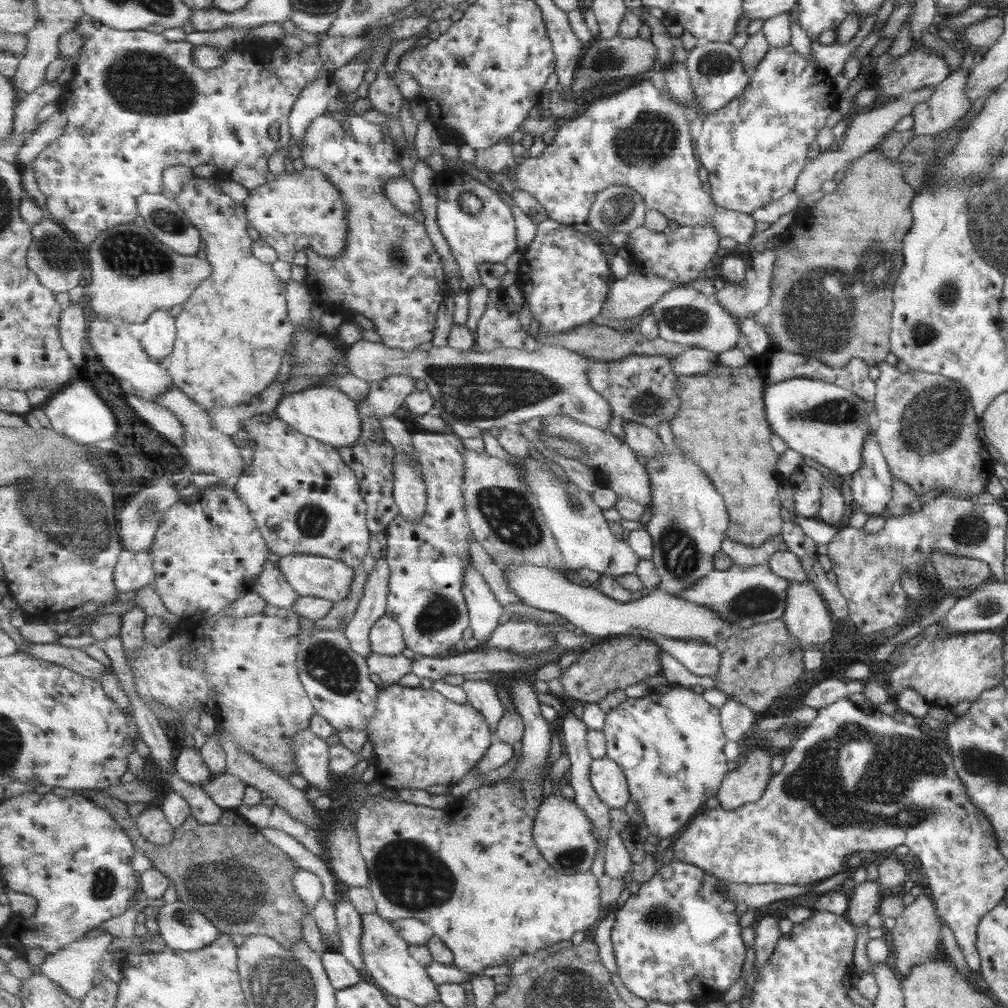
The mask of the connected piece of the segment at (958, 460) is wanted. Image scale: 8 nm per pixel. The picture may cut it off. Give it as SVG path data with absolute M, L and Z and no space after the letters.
M884 361L877 364L879 376L874 382L874 421L872 436L882 452L892 479L900 480L917 495L947 488L955 496L978 496L985 498L985 487L992 476L992 460L982 441L977 437L976 416L968 401L965 389L956 381L941 375L908 369L899 372L895 366Z

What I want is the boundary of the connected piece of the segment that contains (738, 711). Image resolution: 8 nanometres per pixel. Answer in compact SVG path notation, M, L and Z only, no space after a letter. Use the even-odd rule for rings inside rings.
M726 700L718 709L718 717L721 718L722 732L727 741L738 743L756 722L756 716L743 704L735 700Z

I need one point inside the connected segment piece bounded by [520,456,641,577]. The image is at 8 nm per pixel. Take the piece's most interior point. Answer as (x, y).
(585, 538)

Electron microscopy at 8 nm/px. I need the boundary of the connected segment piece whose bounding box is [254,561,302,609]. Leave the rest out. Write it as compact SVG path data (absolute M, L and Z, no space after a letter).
M267 561L257 584L254 586L269 605L291 609L302 596L291 586L279 565Z

